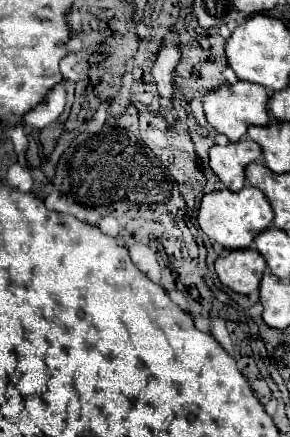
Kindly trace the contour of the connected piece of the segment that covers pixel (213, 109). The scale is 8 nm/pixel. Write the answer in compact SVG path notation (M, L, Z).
M238 81L234 85L222 85L204 97L204 113L208 123L230 141L238 141L246 135L250 125L268 125L268 91L256 83Z

